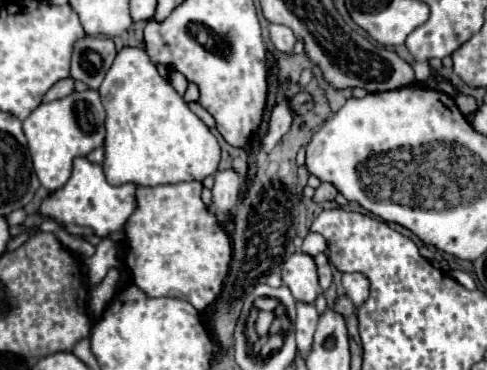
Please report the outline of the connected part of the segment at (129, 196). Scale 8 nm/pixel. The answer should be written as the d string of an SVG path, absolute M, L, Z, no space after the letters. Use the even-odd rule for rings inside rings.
M85 156L73 160L73 174L65 186L51 192L39 206L39 212L47 220L55 220L61 228L75 236L95 234L99 238L107 238L123 230L127 216L135 212L135 184L111 186L105 178L103 166L89 162Z

